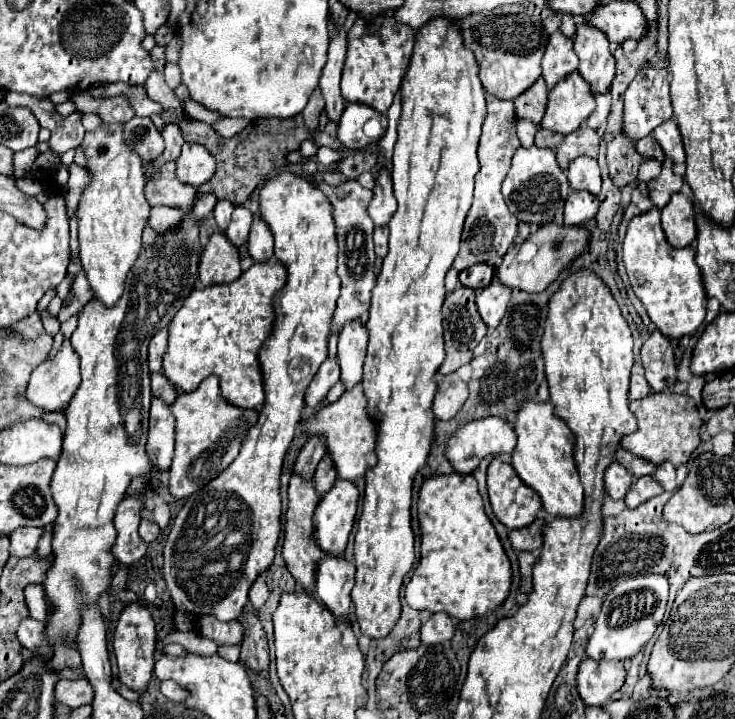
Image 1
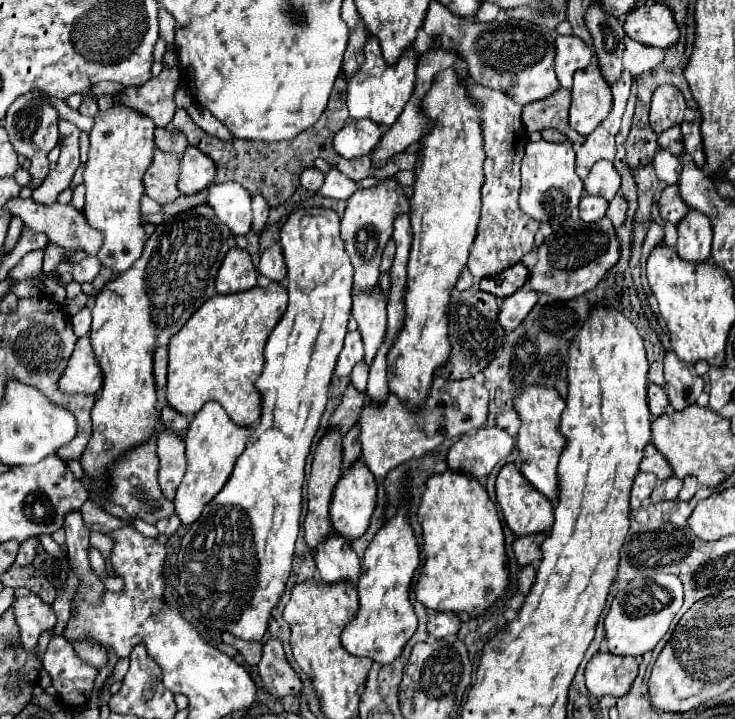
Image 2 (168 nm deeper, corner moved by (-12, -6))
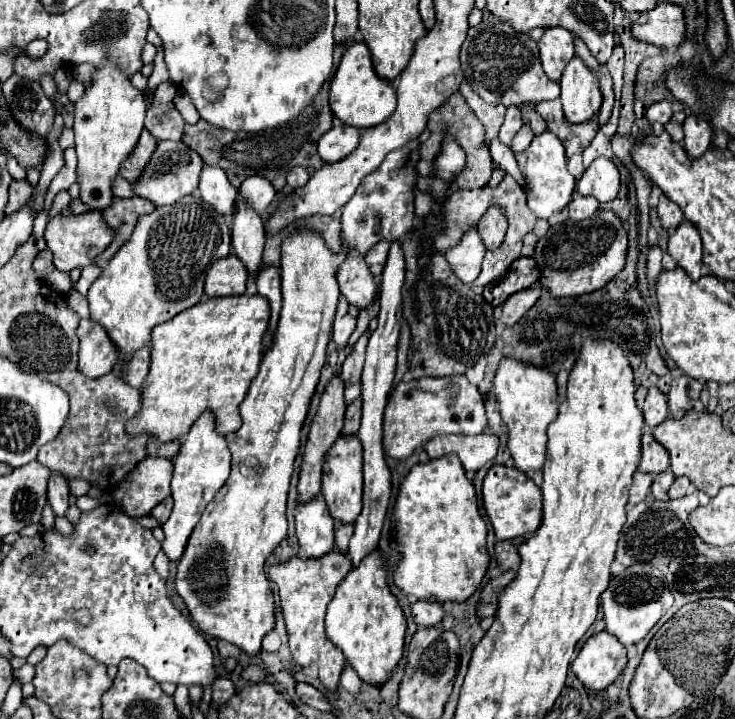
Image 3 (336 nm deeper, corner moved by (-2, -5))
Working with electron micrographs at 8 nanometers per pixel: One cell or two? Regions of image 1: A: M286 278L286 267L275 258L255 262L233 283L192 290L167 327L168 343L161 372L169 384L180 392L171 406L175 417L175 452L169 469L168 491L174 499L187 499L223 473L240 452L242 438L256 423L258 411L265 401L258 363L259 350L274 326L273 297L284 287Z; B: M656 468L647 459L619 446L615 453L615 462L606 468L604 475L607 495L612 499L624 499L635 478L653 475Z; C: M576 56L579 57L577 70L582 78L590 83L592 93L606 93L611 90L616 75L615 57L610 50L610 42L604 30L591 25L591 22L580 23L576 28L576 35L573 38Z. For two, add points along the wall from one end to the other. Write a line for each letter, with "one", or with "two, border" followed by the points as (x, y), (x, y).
A: two, border (180, 393), (194, 390), (213, 374), (220, 384), (221, 396), (227, 402), (257, 411)
B: two, border (615, 462), (619, 462), (635, 477)
C: one

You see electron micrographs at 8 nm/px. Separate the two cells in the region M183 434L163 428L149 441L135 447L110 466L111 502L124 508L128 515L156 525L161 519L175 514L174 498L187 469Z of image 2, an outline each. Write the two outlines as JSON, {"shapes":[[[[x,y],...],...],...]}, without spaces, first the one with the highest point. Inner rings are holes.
{"shapes":[[[[164,427],[156,436],[156,453],[159,459],[158,484],[165,497],[174,500],[187,469],[184,435]]],[[[157,436],[150,437],[149,441],[135,447],[123,458],[116,459],[110,466],[109,479],[111,487],[111,502],[124,508],[128,515],[140,517],[142,521],[156,525],[161,519],[175,514],[173,500],[167,499],[158,484],[159,459],[156,453]]]]}

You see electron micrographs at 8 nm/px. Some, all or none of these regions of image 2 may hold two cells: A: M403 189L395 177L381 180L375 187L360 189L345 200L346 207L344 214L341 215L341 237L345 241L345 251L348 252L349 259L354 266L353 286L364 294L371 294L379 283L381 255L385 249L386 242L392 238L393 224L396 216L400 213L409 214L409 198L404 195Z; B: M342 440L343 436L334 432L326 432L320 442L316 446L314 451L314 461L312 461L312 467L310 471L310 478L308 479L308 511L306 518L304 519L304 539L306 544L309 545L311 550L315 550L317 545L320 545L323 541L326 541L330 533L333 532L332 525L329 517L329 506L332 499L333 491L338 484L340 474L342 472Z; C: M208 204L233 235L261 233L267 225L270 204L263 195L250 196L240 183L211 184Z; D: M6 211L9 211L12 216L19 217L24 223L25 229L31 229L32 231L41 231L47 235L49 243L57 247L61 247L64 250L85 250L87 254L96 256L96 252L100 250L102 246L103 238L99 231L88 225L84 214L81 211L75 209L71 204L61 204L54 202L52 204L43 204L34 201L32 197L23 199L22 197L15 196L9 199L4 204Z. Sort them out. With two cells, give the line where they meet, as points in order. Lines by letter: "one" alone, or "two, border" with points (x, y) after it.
A: one
B: one
C: two, border (251, 196), (252, 214), (251, 231)
D: one

